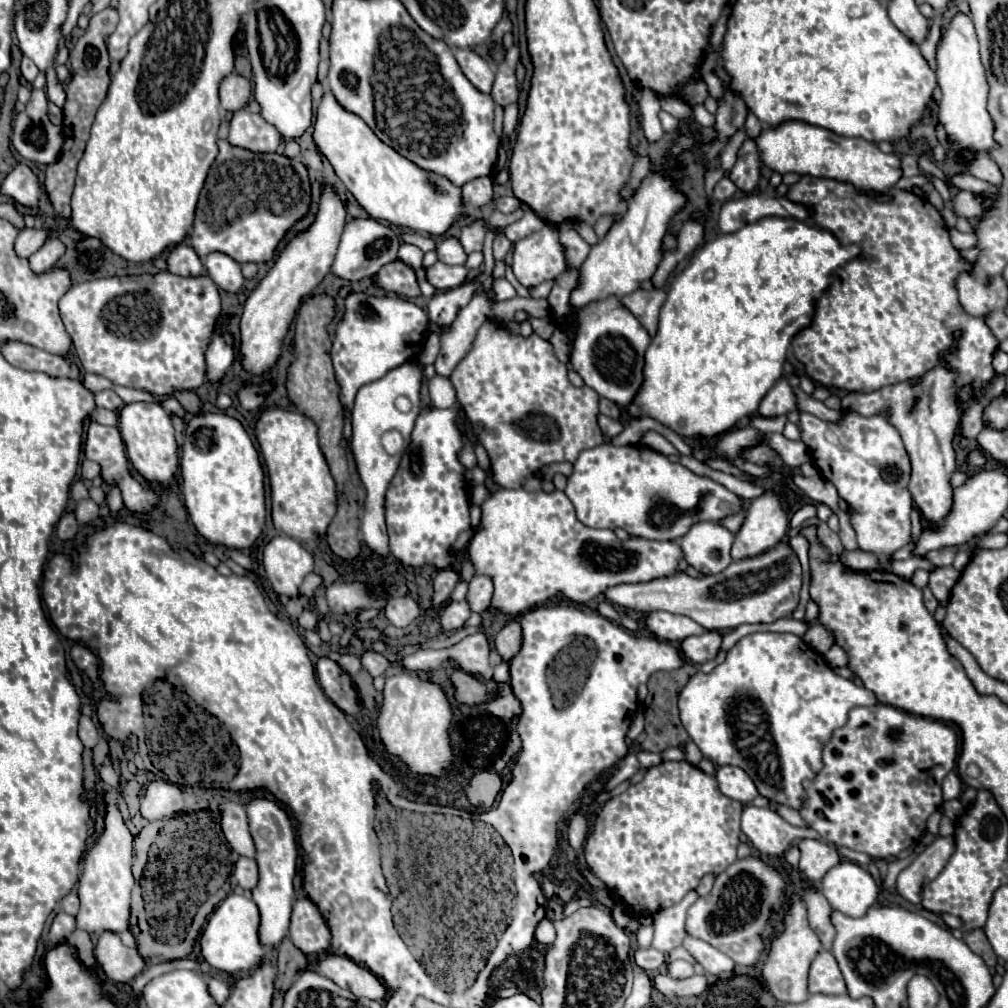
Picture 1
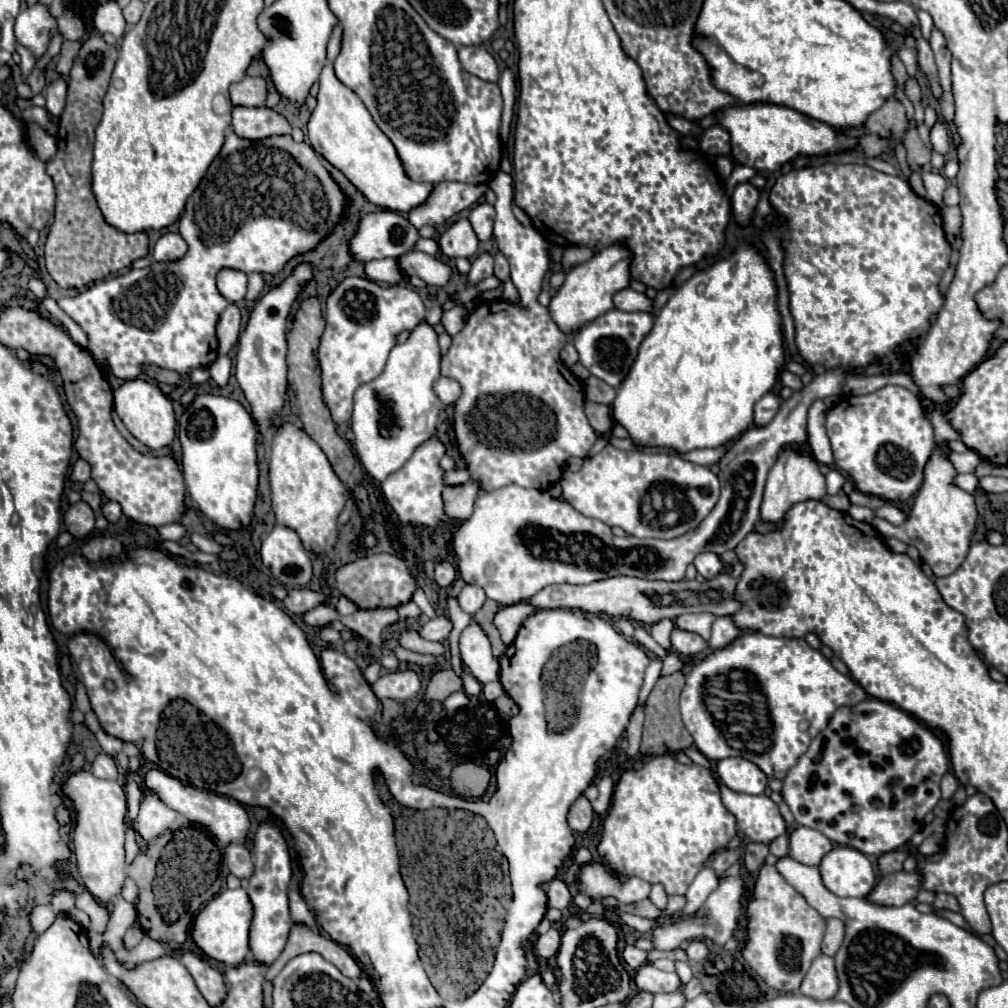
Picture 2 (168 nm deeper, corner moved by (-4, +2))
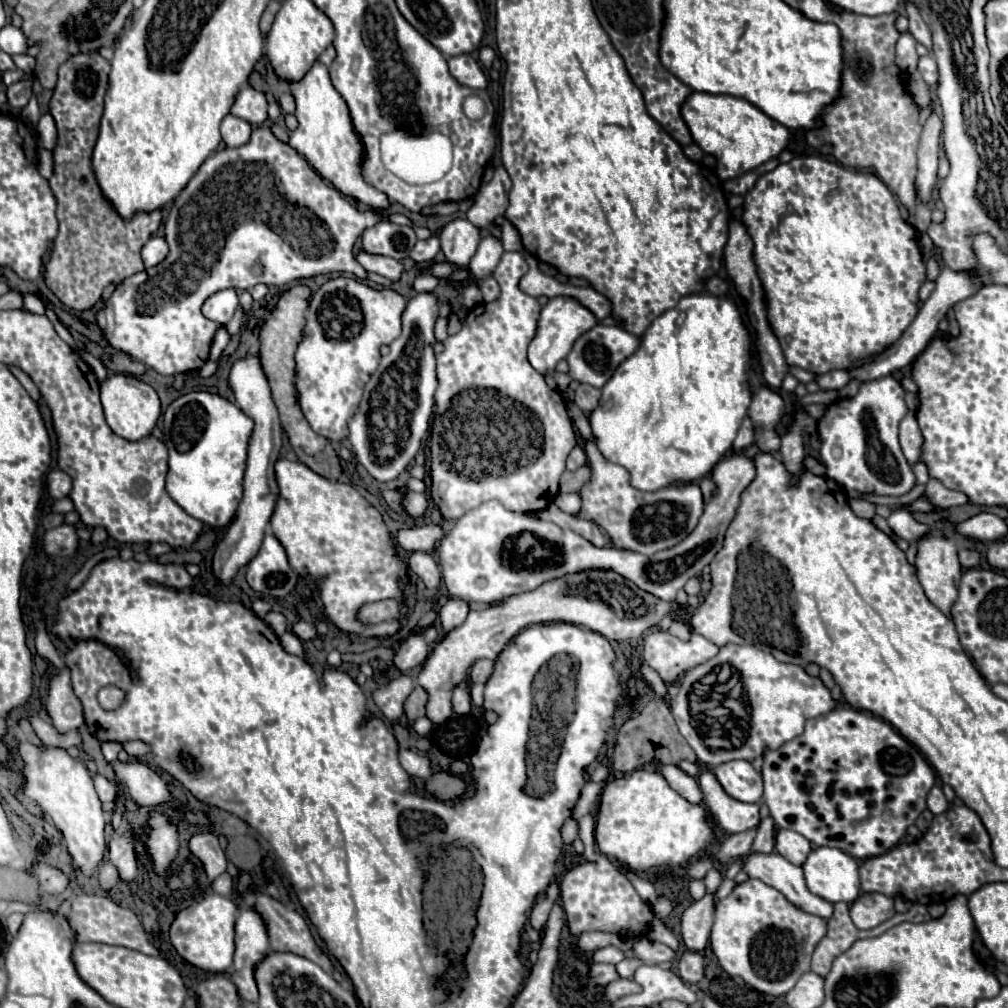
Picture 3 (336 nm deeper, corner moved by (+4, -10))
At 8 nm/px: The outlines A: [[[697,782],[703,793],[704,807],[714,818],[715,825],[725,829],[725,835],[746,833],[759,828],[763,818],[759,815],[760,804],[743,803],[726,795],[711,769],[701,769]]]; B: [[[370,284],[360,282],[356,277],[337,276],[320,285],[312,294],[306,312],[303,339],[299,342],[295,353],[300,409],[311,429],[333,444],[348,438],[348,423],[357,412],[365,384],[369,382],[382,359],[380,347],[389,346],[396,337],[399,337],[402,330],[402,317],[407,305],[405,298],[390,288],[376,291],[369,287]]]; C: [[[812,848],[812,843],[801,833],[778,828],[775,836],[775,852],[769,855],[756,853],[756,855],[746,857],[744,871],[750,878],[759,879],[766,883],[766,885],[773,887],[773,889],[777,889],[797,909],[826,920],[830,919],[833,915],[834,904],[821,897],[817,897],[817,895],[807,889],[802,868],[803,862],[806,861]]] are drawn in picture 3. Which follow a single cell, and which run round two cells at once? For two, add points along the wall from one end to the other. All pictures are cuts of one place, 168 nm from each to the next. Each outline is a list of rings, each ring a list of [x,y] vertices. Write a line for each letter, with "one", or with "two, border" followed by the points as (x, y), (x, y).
A: one
B: one
C: two, border (775, 852), (778, 852), (794, 864), (801, 866)

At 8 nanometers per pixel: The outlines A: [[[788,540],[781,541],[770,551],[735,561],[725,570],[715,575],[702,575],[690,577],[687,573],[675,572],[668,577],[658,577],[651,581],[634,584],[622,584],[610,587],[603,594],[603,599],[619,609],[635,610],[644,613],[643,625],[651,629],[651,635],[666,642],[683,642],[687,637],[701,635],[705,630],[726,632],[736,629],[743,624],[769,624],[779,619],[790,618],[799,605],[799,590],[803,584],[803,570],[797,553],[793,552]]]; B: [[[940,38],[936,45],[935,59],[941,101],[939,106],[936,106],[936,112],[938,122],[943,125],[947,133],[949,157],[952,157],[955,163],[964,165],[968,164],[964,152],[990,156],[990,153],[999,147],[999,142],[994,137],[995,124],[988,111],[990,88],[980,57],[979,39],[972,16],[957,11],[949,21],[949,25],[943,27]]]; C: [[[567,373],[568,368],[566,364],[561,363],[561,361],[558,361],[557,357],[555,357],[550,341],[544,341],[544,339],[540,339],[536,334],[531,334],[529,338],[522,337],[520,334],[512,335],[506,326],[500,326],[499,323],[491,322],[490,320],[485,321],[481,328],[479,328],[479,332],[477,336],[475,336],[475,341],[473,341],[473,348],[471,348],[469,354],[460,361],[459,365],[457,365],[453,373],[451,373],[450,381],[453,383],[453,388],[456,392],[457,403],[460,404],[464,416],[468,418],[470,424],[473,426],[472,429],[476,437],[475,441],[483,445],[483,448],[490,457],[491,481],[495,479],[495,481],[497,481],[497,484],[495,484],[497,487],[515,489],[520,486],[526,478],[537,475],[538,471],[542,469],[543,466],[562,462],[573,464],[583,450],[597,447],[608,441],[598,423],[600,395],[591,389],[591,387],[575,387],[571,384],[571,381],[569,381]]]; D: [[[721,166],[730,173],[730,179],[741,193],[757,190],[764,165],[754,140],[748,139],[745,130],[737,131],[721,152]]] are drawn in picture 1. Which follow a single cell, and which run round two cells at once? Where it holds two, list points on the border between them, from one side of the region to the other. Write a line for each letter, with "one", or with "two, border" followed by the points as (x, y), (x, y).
A: two, border (645, 613), (660, 609), (676, 614), (684, 614), (706, 629)
B: one
C: one
D: two, border (747, 139), (740, 145), (736, 160), (729, 169), (729, 172)

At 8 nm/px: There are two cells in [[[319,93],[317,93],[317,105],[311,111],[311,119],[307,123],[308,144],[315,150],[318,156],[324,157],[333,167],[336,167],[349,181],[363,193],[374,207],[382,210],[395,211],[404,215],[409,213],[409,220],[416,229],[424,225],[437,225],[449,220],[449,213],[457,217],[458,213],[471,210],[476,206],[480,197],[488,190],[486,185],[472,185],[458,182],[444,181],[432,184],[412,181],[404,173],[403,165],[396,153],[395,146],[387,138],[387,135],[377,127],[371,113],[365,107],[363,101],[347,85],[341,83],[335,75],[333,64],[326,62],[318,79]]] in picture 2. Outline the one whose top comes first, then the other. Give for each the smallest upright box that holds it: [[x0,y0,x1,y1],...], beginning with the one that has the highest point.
[[307,62,432,215],[409,181,488,229]]

